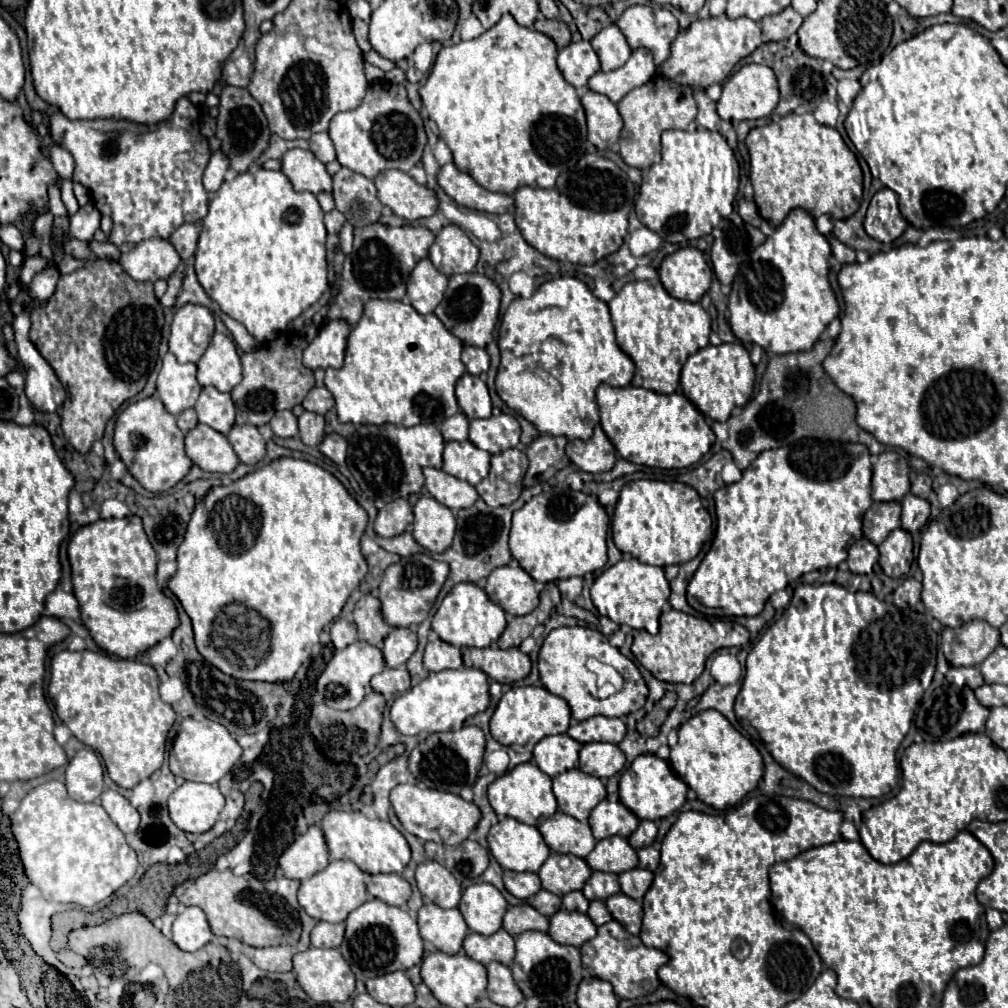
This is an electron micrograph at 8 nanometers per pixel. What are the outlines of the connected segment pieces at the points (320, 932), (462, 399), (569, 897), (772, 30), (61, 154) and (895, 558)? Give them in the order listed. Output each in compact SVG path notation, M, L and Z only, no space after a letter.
M318 922L310 934L310 942L314 948L338 948L344 940L344 924Z
M464 374L456 384L456 398L460 410L466 414L468 420L474 418L488 418L492 414L492 402L486 384L472 374Z
M570 892L562 898L562 904L566 910L576 910L576 912L586 912L588 910L588 900L584 898L582 892Z
M792 6L784 8L778 14L772 16L764 16L760 20L760 28L762 28L762 40L770 42L770 40L788 40L794 32L798 32L798 28L802 26L804 18L792 10Z
M50 144L50 162L52 162L52 166L54 166L54 170L58 172L58 176L60 178L72 178L72 172L74 172L74 158L72 158L72 154L66 150L66 148L62 148L60 144Z
M902 528L894 530L880 546L880 566L886 576L900 578L909 573L911 564L915 560L913 542L908 532Z

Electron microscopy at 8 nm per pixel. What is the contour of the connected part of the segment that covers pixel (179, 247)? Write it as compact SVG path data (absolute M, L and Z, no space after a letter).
M184 222L180 228L174 230L174 234L170 236L170 242L174 244L176 252L180 254L182 260L194 256L196 252L196 244L198 244L198 234L200 234L200 222Z

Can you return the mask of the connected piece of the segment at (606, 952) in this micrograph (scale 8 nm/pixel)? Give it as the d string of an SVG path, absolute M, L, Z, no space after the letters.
M616 920L602 924L598 928L598 934L580 946L580 954L584 970L594 978L610 982L618 998L640 998L652 994L660 984L656 972L668 962L668 956L664 952L660 952L658 948L644 946L638 936L632 936Z

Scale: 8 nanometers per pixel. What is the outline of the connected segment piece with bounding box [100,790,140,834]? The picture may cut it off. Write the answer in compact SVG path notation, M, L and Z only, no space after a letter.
M104 790L102 796L100 796L100 800L102 800L102 806L108 812L108 816L114 820L114 824L124 834L130 834L130 832L138 830L140 814L138 814L138 810L122 794L118 794L114 790Z

